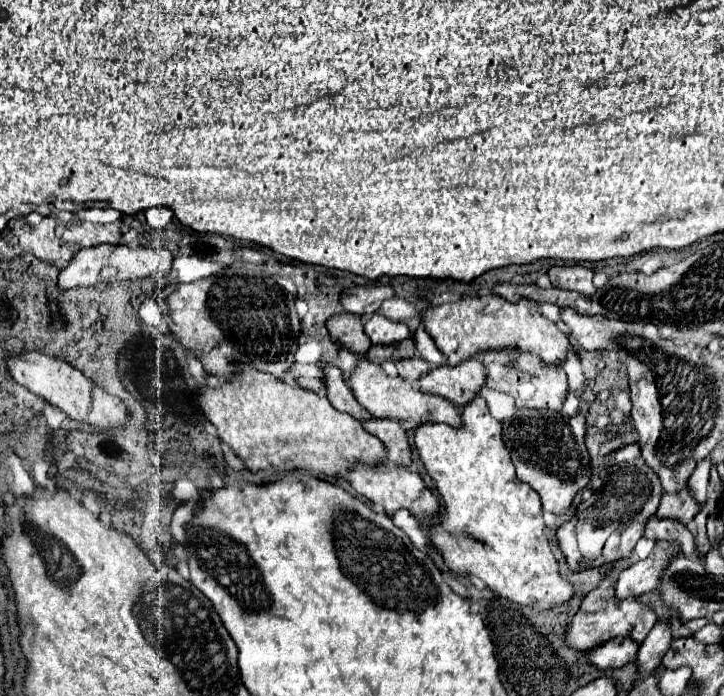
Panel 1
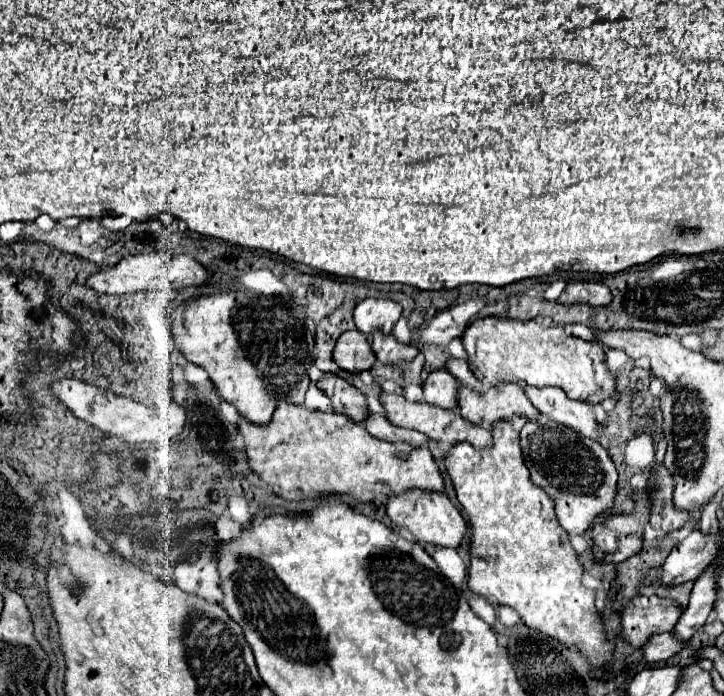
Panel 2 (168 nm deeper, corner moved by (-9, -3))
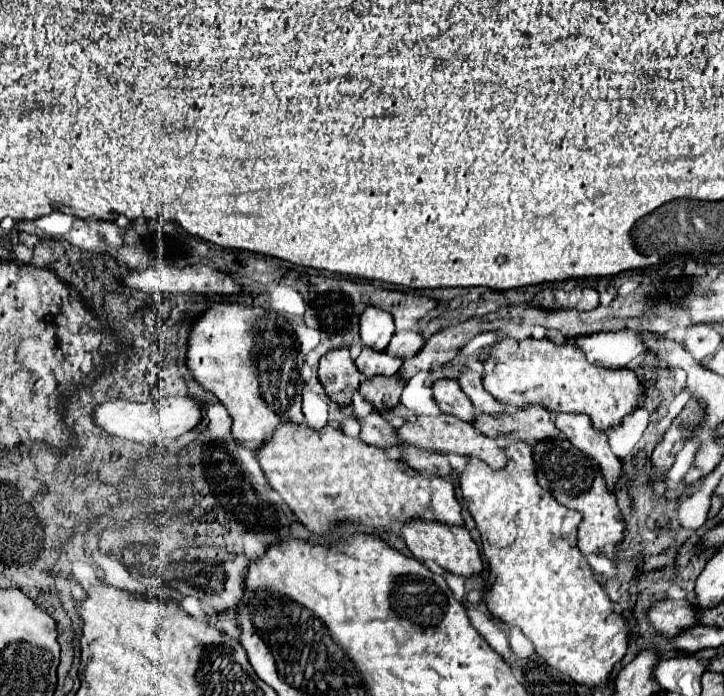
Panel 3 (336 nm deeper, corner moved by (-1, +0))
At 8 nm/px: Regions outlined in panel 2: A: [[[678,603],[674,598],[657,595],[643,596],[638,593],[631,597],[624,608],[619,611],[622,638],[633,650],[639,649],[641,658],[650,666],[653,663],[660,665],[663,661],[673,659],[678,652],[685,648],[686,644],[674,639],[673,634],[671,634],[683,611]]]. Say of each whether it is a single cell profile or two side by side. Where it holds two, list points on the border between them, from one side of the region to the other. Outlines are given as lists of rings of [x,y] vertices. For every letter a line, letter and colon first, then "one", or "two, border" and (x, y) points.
A: two, border (670, 633), (653, 634), (640, 649)

